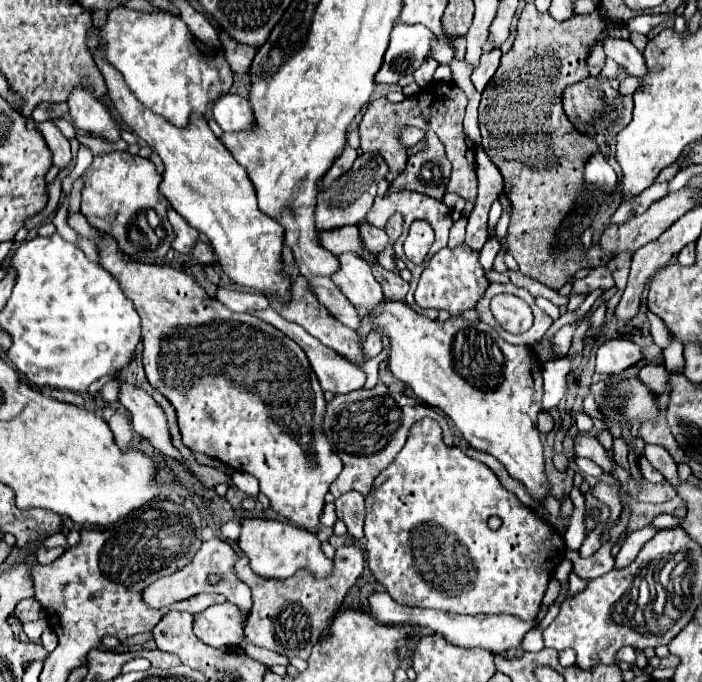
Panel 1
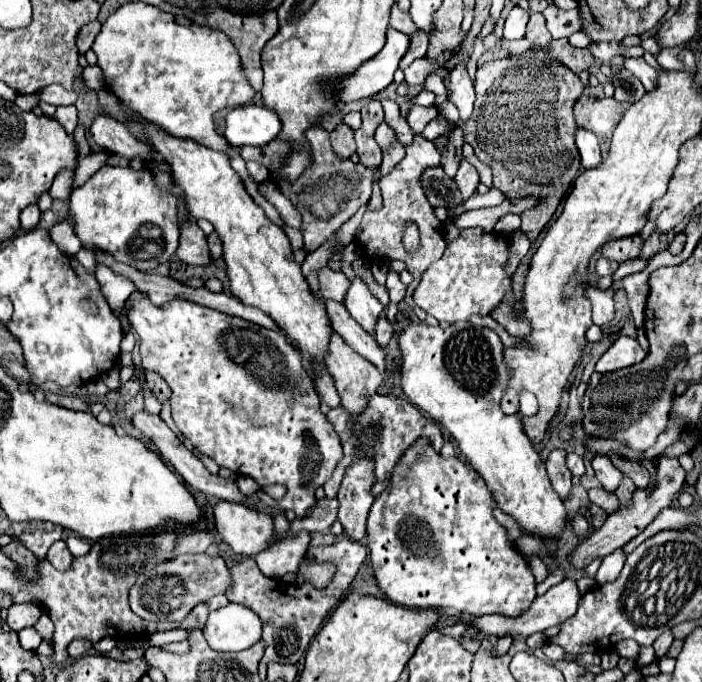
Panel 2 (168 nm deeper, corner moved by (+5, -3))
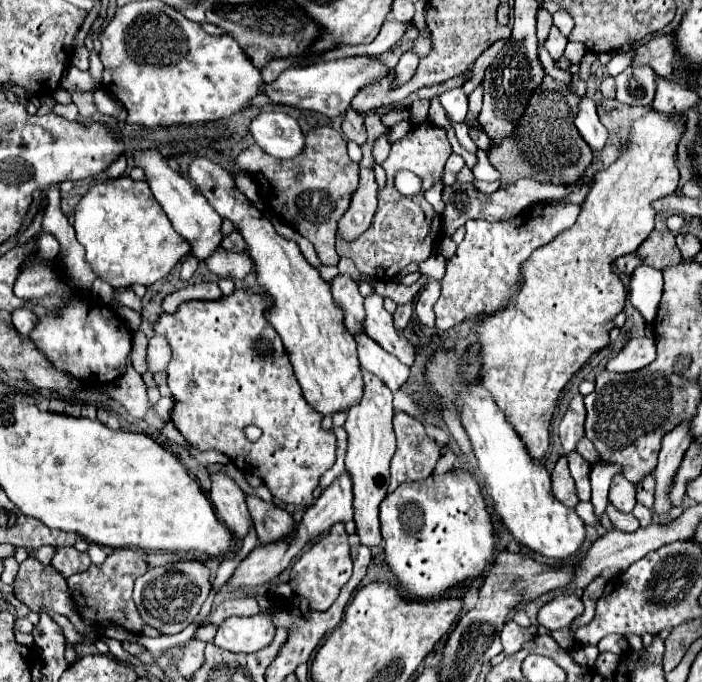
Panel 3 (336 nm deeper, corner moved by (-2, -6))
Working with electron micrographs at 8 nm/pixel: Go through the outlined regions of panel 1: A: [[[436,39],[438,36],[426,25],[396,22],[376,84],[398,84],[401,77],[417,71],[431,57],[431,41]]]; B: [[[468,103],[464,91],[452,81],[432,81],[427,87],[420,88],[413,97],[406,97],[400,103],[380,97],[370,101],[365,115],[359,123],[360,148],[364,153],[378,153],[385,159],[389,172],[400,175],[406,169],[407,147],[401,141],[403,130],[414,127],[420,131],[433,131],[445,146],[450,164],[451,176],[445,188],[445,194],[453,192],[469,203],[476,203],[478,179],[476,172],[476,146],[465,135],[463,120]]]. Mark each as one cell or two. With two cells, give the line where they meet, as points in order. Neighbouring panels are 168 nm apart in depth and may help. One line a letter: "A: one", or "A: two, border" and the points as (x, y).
A: one
B: one

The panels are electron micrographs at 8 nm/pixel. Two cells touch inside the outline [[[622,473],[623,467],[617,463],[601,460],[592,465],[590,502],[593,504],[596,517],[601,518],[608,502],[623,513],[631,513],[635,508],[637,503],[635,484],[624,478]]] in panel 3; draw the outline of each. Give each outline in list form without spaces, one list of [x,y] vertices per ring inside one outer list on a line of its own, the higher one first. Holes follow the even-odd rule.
[[[601,460],[592,465],[590,472],[590,487],[592,490],[590,502],[593,504],[596,517],[601,518],[601,515],[606,511],[608,487],[610,487],[611,480],[615,475],[622,473],[623,467],[617,463]]]
[[[623,474],[615,475],[608,487],[608,502],[623,513],[631,513],[637,503],[635,484],[624,478]]]

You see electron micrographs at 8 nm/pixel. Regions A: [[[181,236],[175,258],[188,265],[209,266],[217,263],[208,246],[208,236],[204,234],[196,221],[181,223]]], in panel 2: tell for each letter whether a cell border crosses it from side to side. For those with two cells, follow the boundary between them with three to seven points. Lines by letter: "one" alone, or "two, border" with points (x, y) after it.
A: one

